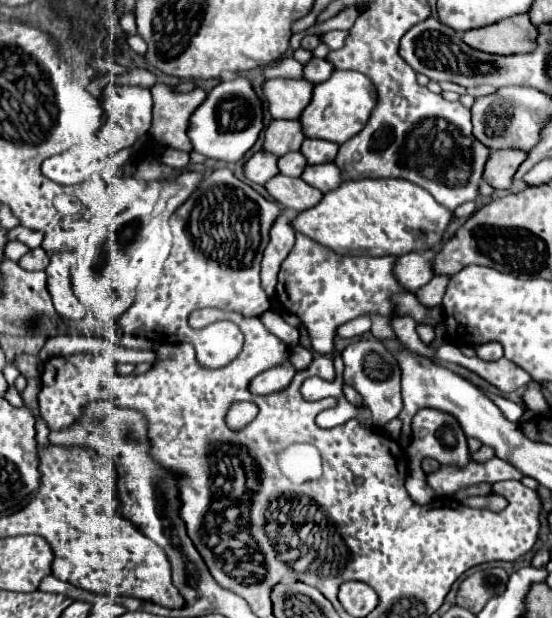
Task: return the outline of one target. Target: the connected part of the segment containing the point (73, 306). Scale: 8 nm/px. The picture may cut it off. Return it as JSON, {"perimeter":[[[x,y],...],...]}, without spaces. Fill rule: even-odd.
{"perimeter":[[[54,253],[50,257],[50,265],[46,267],[48,275],[48,291],[58,315],[66,319],[80,321],[86,317],[84,305],[76,299],[70,283],[70,267],[74,265],[74,253]]]}

